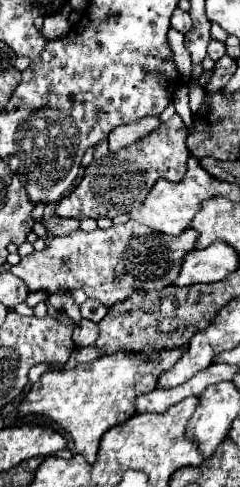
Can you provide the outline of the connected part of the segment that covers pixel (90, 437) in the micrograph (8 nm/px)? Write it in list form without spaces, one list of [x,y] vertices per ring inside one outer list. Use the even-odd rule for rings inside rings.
[[[185,347],[161,351],[153,357],[115,353],[99,357],[91,363],[81,363],[73,369],[45,371],[39,383],[35,383],[31,391],[25,395],[25,399],[19,403],[17,411],[21,417],[41,415],[53,419],[73,437],[77,453],[83,455],[87,463],[93,463],[97,459],[99,443],[105,431],[135,415],[135,397],[153,391],[161,371],[171,369],[181,357],[181,353],[185,353]]]

